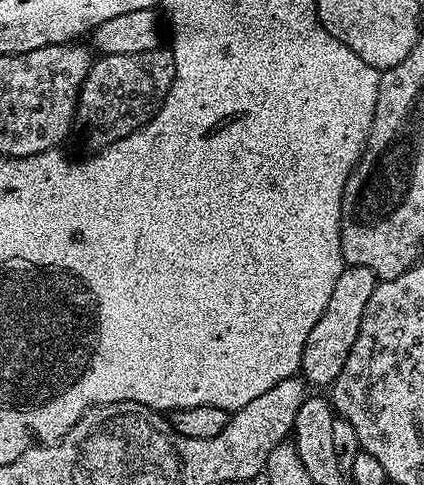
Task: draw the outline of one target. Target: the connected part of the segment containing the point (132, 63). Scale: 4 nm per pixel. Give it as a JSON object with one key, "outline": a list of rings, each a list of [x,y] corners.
{"outline":[[[164,46],[143,53],[101,55],[94,58],[93,66],[90,67],[81,86],[73,118],[73,131],[81,138],[82,145],[87,149],[86,152],[102,151],[107,145],[127,137],[133,131],[138,131],[143,124],[150,123],[153,120],[153,114],[163,105],[176,72],[177,60],[173,58],[172,50],[166,49]]]}

